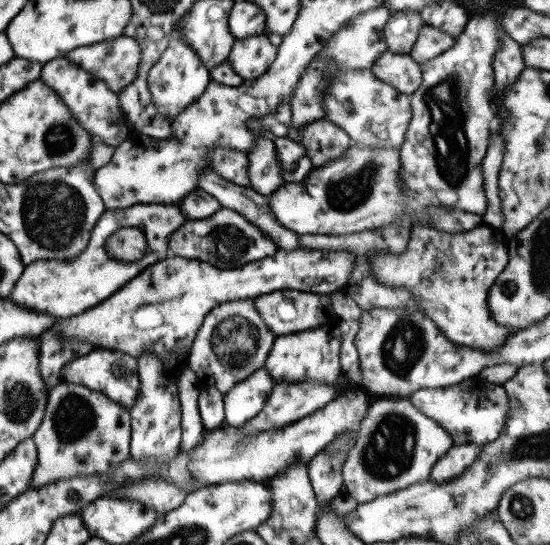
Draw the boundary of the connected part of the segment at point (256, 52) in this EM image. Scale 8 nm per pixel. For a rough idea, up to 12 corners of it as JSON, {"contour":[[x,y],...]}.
{"contour":[[263,34],[237,39],[228,62],[253,80],[269,70],[277,47]]}

